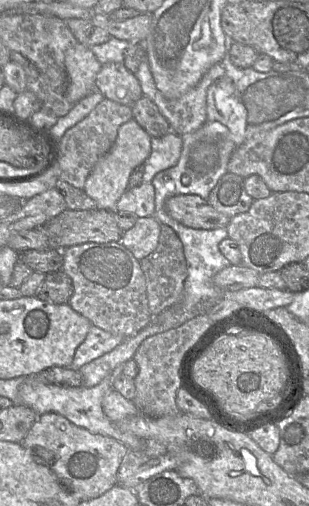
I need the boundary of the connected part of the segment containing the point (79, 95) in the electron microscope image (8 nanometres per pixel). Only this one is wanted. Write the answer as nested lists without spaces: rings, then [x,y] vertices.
[[[77,43],[65,54],[65,67],[68,76],[66,98],[76,104],[95,89],[95,80],[102,64],[90,47]]]

